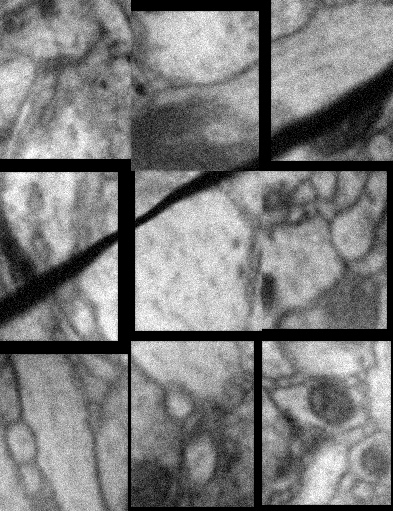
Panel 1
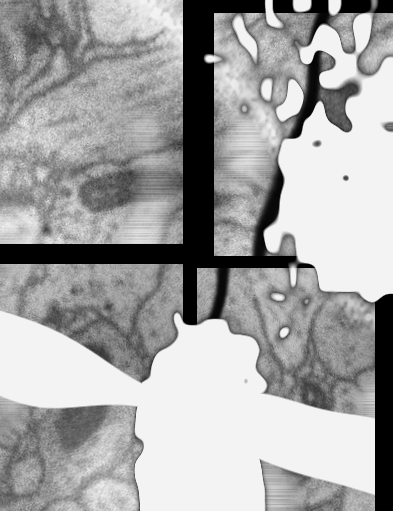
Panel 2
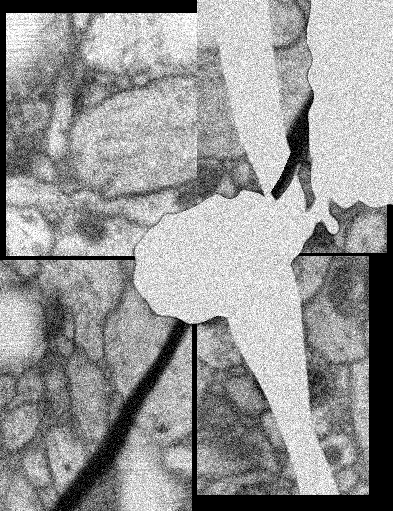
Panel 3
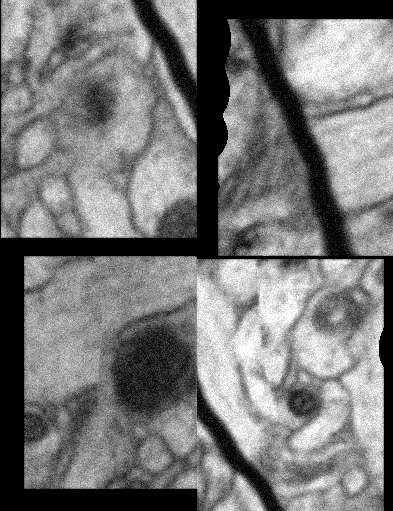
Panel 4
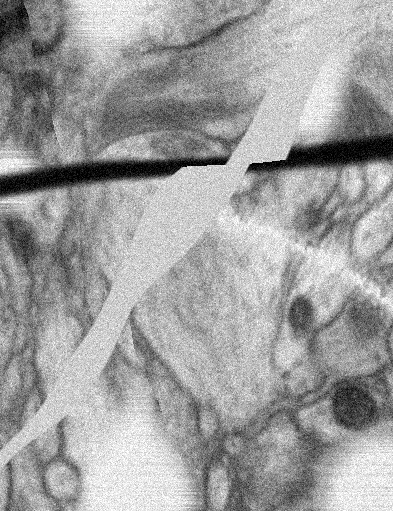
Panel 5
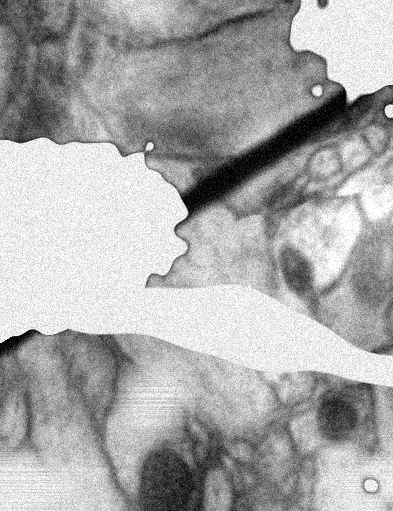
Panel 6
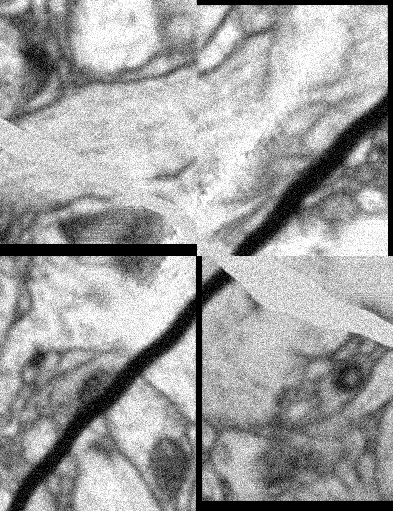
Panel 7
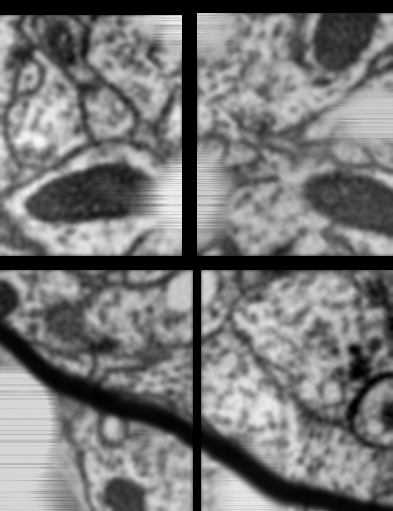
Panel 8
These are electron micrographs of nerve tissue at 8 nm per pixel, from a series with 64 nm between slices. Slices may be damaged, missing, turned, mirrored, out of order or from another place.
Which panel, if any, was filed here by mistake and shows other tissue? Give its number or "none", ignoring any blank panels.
8

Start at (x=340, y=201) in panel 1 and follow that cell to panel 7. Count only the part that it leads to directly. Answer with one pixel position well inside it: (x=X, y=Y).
(x=96, y=296)

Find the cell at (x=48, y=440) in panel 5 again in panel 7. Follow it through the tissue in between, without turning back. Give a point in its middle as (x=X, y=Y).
(x=40, y=441)

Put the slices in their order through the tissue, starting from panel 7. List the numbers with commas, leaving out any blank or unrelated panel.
7, 2, 4, 3, 6, 5, 1

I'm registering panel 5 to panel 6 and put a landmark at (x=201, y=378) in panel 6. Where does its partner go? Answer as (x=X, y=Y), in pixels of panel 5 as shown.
(x=219, y=375)

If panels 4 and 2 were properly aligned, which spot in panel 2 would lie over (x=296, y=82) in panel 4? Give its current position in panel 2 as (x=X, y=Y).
(x=100, y=21)

